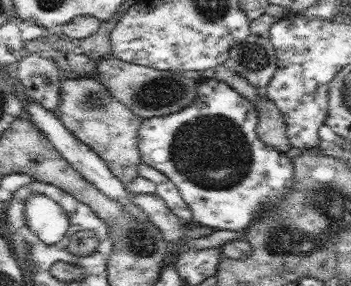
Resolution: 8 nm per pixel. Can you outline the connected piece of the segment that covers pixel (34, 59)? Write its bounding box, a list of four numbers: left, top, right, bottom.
[18,54,60,111]

